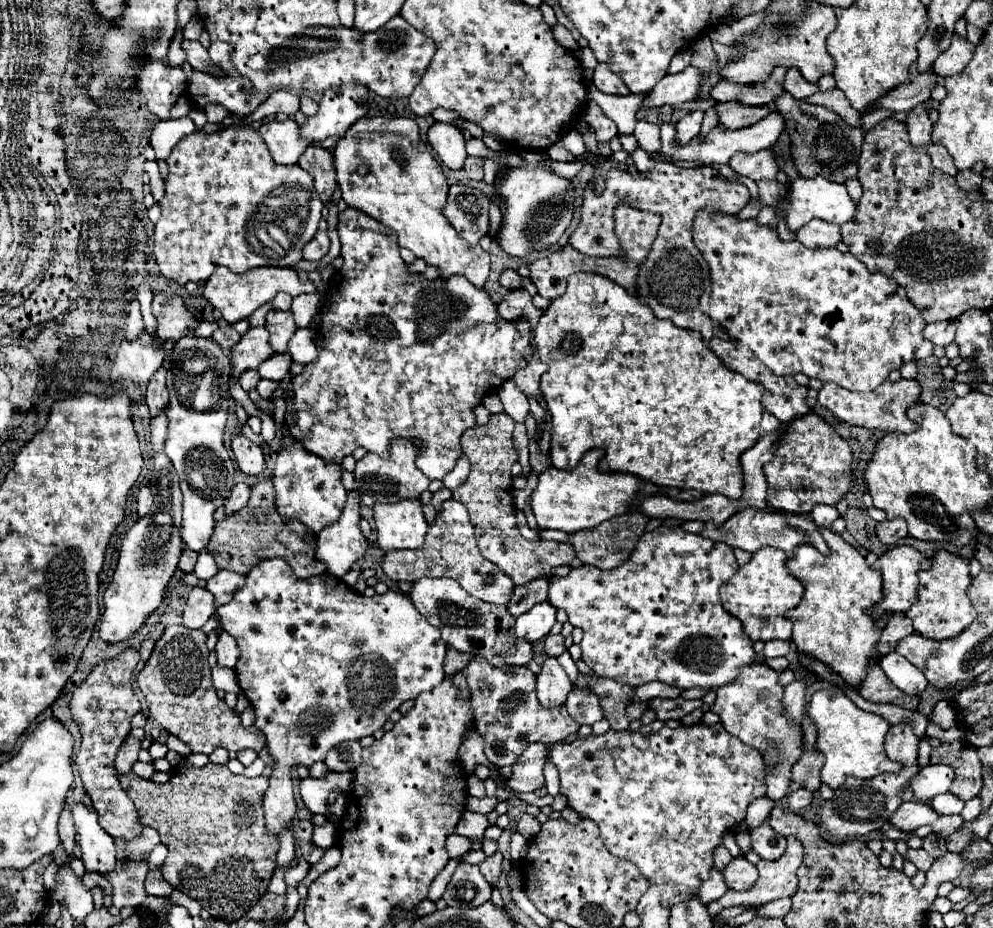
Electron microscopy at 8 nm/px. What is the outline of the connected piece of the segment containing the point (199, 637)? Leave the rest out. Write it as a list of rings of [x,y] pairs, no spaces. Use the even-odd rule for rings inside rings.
[[[183,625],[165,627],[149,661],[137,675],[137,685],[145,695],[149,715],[165,731],[187,743],[193,753],[211,755],[217,747],[225,747],[227,751],[261,751],[265,747],[265,735],[261,735],[255,725],[243,727],[239,715],[215,693],[211,683],[211,667],[207,663],[209,651],[205,647],[205,639],[207,635],[201,629],[193,631],[185,629]]]

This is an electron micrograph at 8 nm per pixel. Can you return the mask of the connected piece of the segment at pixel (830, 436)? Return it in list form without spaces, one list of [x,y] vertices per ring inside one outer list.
[[[817,413],[803,415],[789,425],[787,433],[783,435],[783,439],[775,451],[775,461],[765,465],[765,475],[767,475],[767,483],[769,483],[767,503],[773,509],[779,509],[785,513],[811,513],[813,505],[817,505],[817,503],[835,505],[851,487],[851,477],[849,477],[851,461],[853,461],[853,455],[851,455],[847,441],[843,441],[841,435],[825,419],[821,419]]]

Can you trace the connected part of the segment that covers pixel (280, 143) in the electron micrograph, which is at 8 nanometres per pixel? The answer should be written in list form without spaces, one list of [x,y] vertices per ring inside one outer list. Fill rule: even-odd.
[[[291,117],[287,121],[283,121],[283,123],[271,121],[267,125],[261,125],[259,133],[261,133],[263,141],[267,143],[273,159],[277,163],[283,163],[283,165],[297,163],[301,153],[307,147],[307,143],[299,139],[297,123]]]

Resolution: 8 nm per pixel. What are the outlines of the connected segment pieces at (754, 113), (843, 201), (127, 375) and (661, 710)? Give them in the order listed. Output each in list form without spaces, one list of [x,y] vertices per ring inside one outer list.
[[[737,101],[717,103],[717,111],[719,111],[719,121],[727,129],[749,127],[749,125],[761,121],[765,115],[773,113],[773,109],[769,105],[765,105],[765,107],[745,107],[743,103],[737,103]]]
[[[813,177],[813,179],[793,179],[791,181],[791,191],[789,191],[789,199],[781,203],[781,209],[787,217],[787,225],[791,231],[801,229],[803,225],[807,225],[811,219],[823,219],[835,225],[843,225],[849,219],[855,217],[857,213],[857,203],[851,199],[851,195],[847,193],[847,187],[841,183],[833,183],[825,177]]]
[[[145,331],[137,341],[121,343],[111,369],[111,379],[131,379],[133,383],[145,383],[161,365],[163,351],[153,349],[153,339]]]
[[[651,699],[649,701],[649,709],[655,711],[659,721],[669,721],[669,719],[683,719],[685,715],[689,715],[693,709],[701,707],[703,701],[689,701],[689,699]]]

